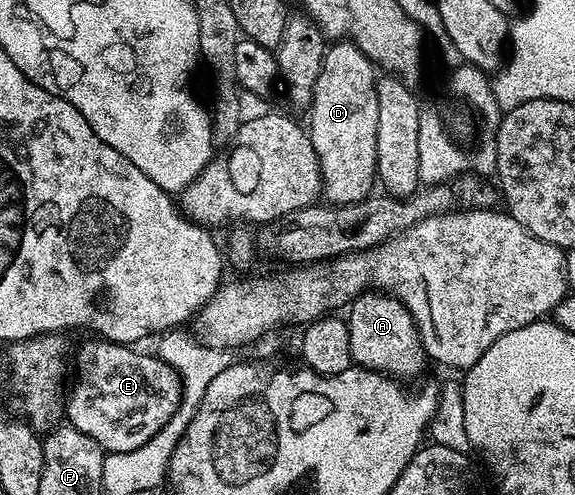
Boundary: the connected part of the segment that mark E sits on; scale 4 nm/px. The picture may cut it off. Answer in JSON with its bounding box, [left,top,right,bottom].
[65,341,183,453]

